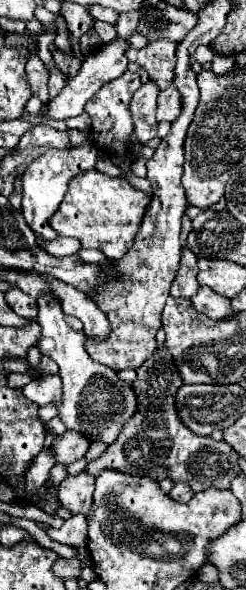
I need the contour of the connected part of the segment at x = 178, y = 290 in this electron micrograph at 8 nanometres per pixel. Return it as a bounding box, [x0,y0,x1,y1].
[170,249,200,297]

